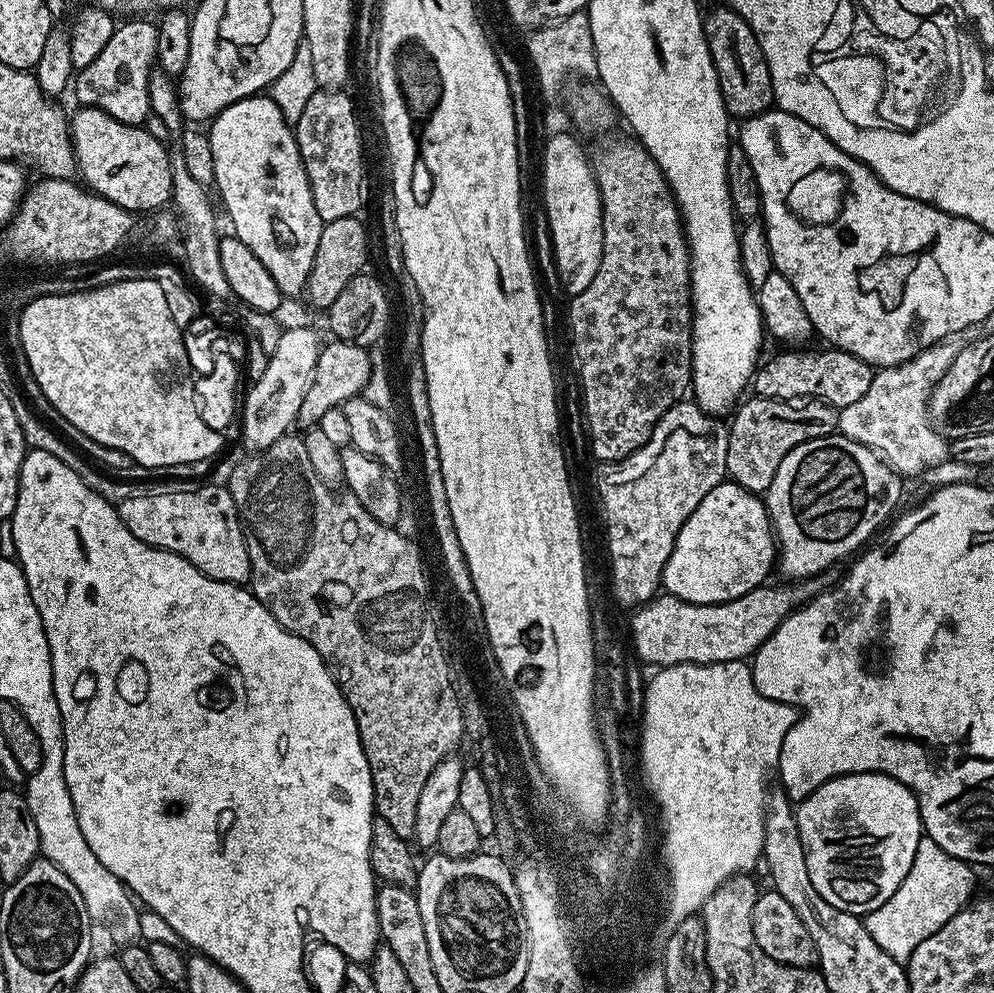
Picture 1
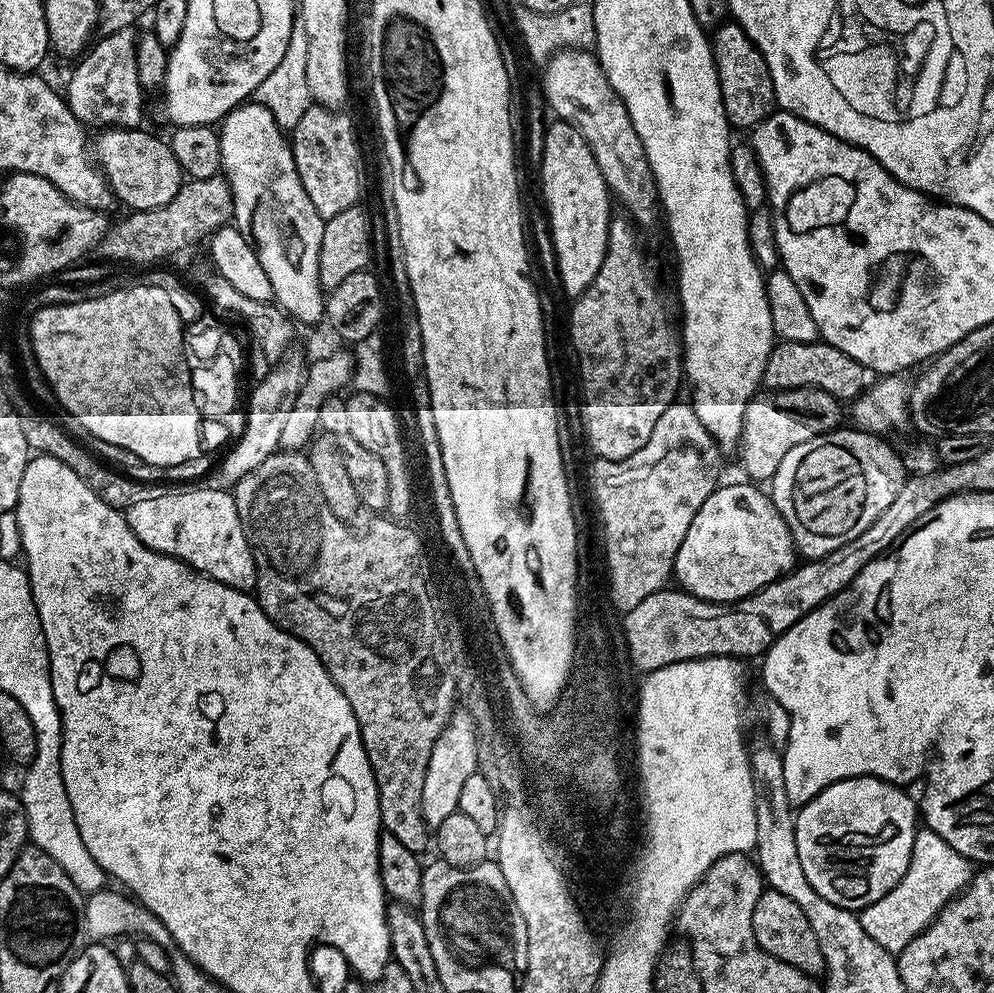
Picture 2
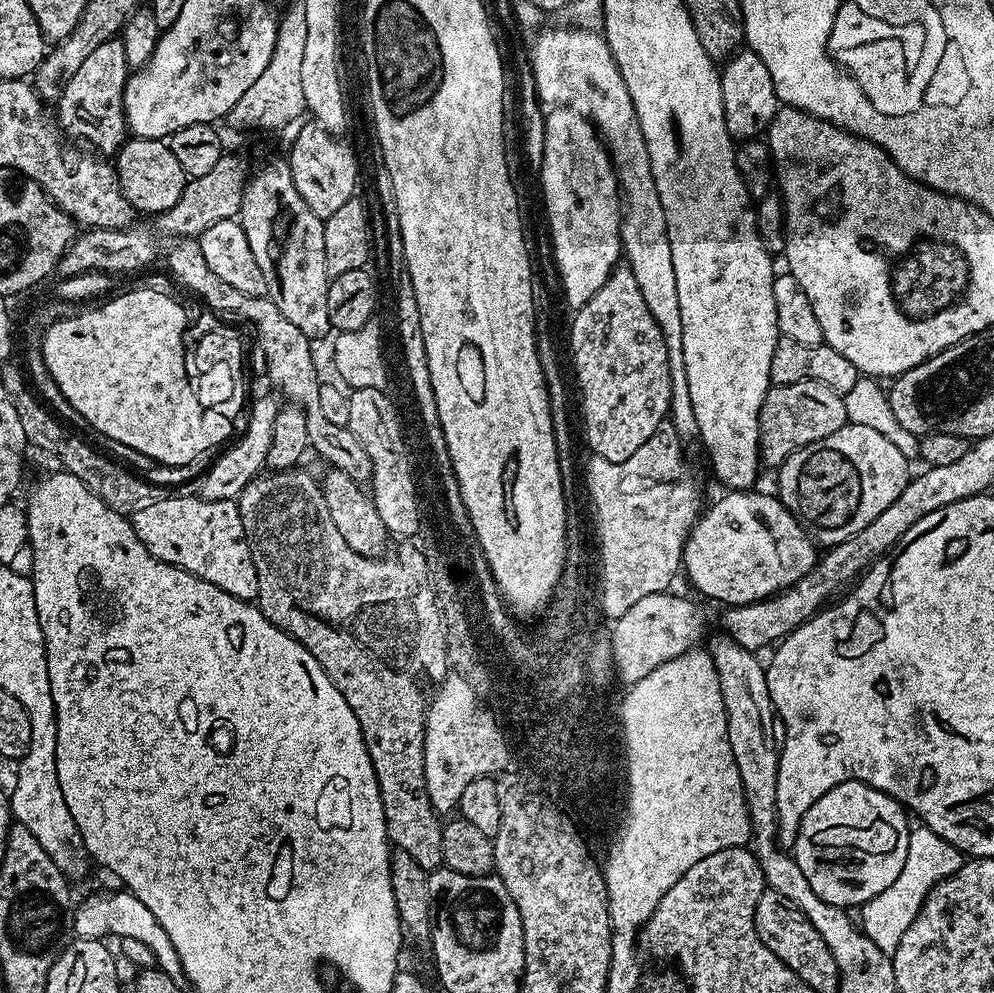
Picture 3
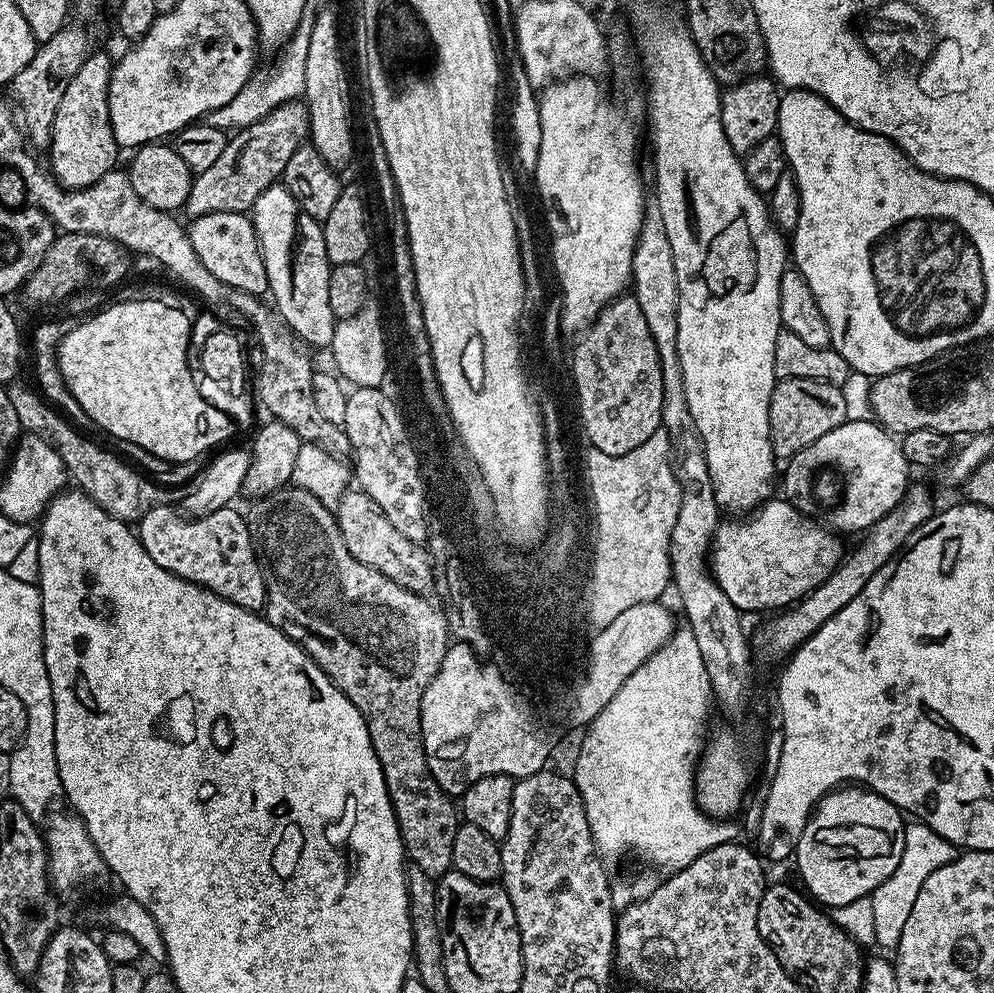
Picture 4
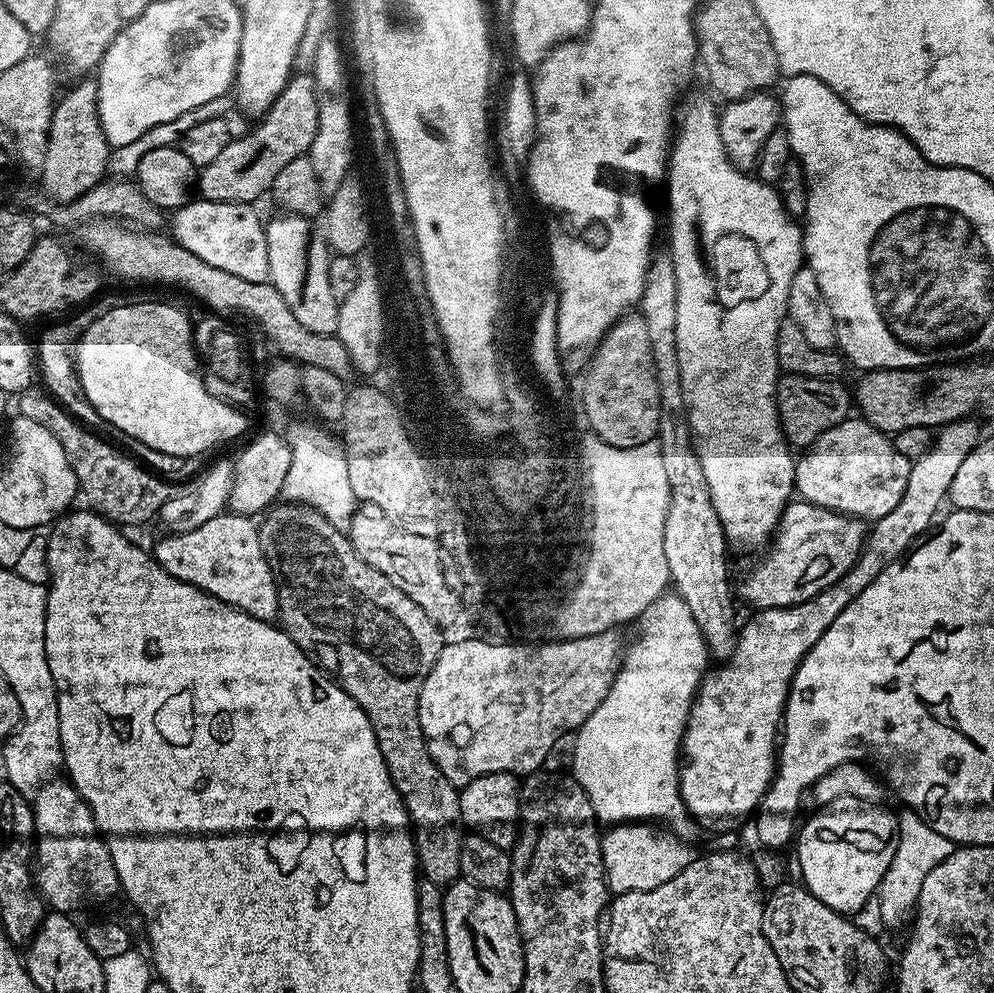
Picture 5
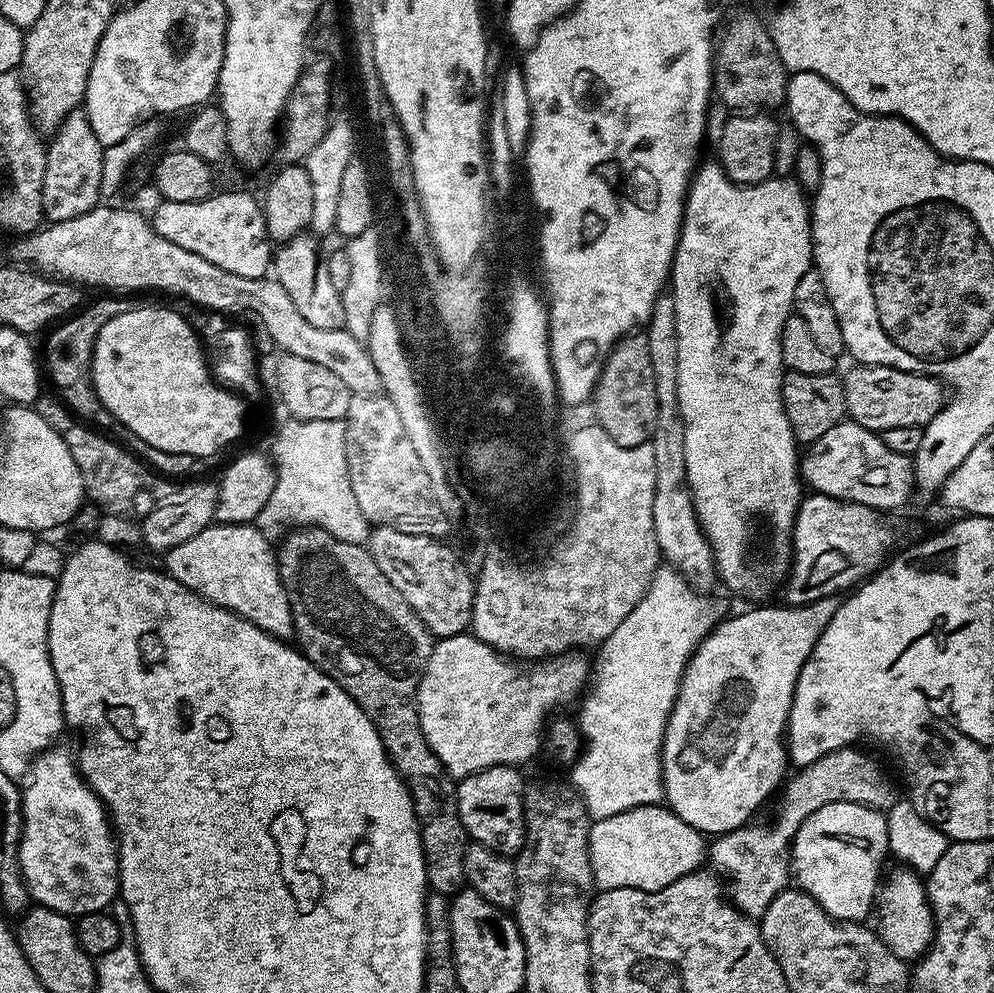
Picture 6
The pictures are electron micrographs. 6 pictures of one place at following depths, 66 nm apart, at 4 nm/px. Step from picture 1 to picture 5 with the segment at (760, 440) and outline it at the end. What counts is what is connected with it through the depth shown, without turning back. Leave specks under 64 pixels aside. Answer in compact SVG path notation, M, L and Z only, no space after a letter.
M784 374L776 381L776 413L780 415L780 429L784 432L784 439L796 450L807 449L819 436L826 434L834 426L838 426L843 420L849 419L848 404L850 408L850 392L840 385L836 378L823 380L813 376L794 376Z

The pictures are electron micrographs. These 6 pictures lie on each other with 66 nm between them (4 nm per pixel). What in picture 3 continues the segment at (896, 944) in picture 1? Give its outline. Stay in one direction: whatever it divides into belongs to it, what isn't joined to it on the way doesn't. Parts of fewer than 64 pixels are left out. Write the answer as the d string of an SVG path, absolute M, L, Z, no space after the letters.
M923 826L913 827L908 834L906 862L902 862L902 871L898 873L898 878L894 878L894 882L890 882L890 886L886 886L882 894L870 898L859 909L858 924L870 938L870 942L874 942L874 946L878 946L878 950L883 952L896 952L898 942L902 942L902 934L906 934L914 918L918 918L930 890L938 882L953 876L963 866L965 859L963 852L946 842L946 838L934 834L934 830Z

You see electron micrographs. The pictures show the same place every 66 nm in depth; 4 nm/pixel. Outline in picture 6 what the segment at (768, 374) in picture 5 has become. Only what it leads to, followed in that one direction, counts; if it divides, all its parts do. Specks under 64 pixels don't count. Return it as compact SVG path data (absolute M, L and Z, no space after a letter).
M701 163L697 167L688 194L684 198L684 227L680 229L680 241L676 256L672 260L670 295L674 302L674 314L678 322L678 402L684 423L684 450L686 452L686 478L688 491L692 493L692 504L704 536L712 547L716 563L716 575L721 585L725 584L736 596L745 596L748 602L764 602L768 595L783 585L792 566L792 527L802 499L802 477L798 463L798 441L792 435L790 422L786 418L784 403L780 397L780 381L784 379L785 367L780 349L780 331L786 318L793 315L792 299L798 278L813 267L812 259L812 217L810 200L795 179L784 178L780 184L735 184L724 173L719 163Z

